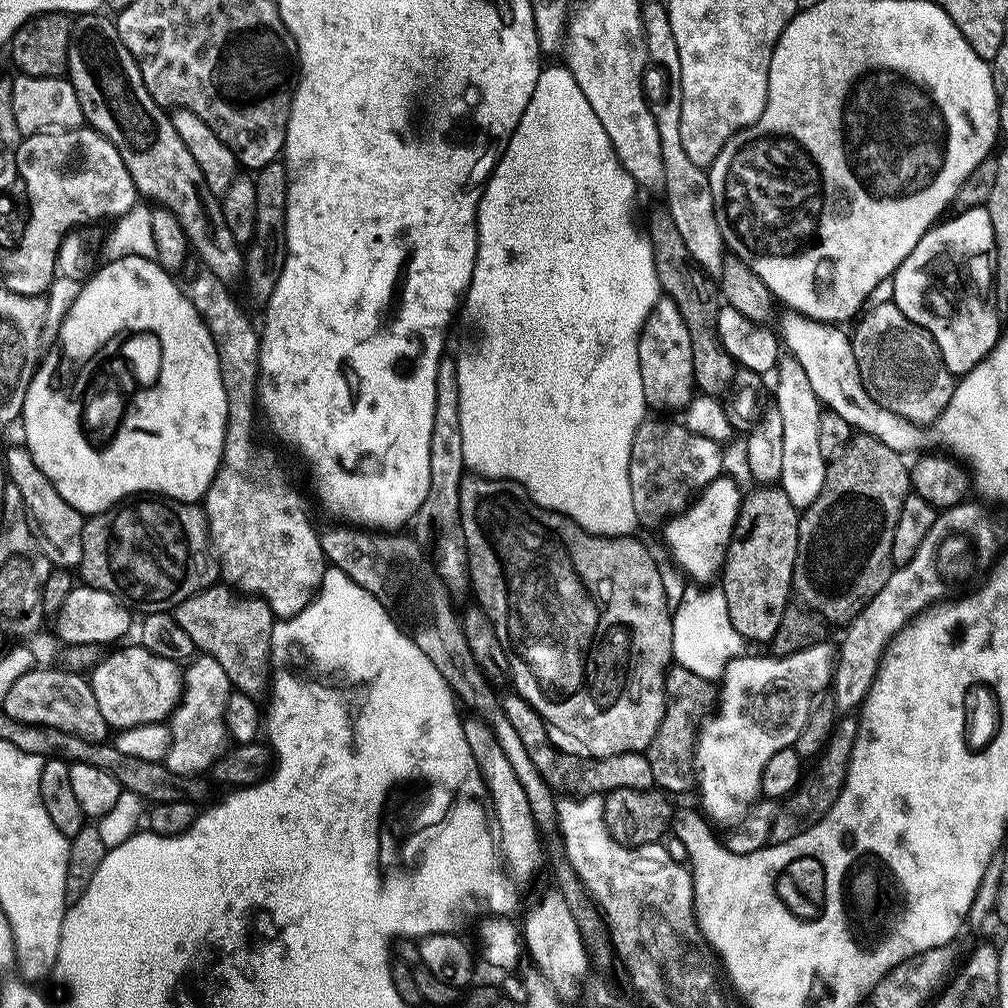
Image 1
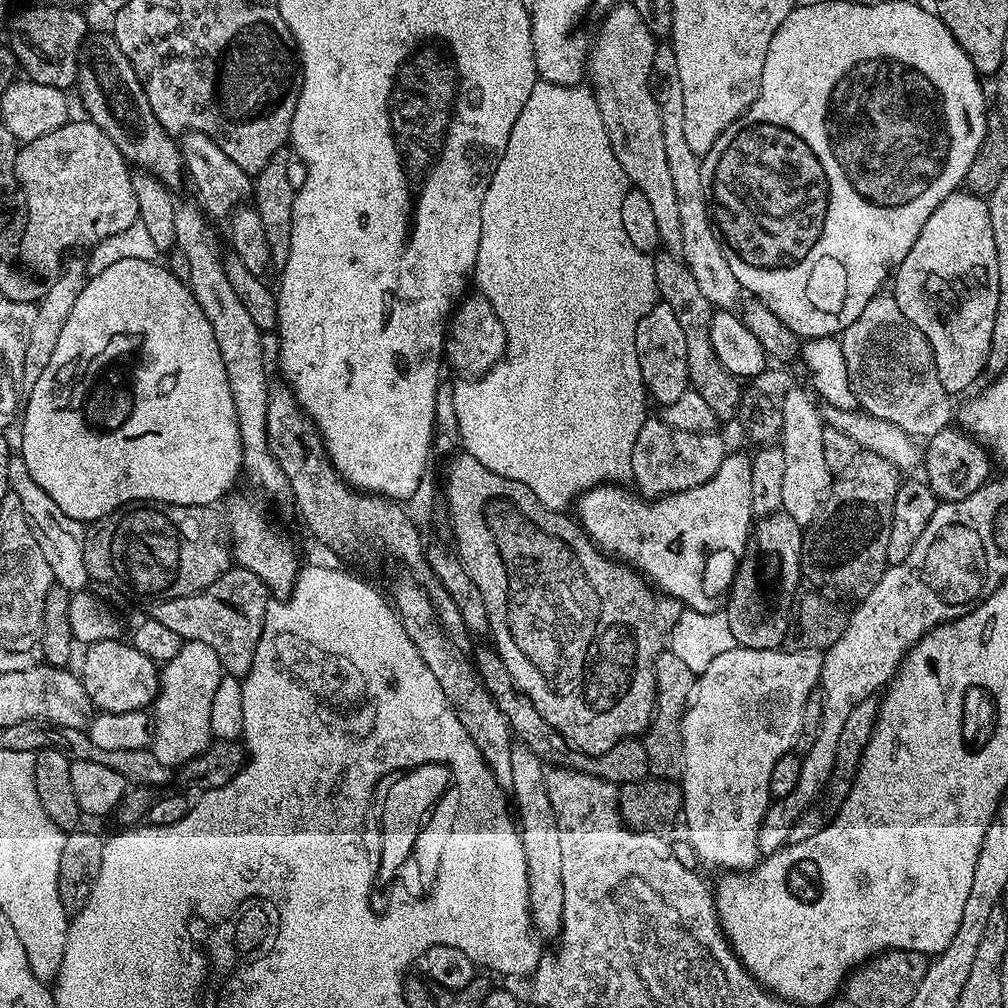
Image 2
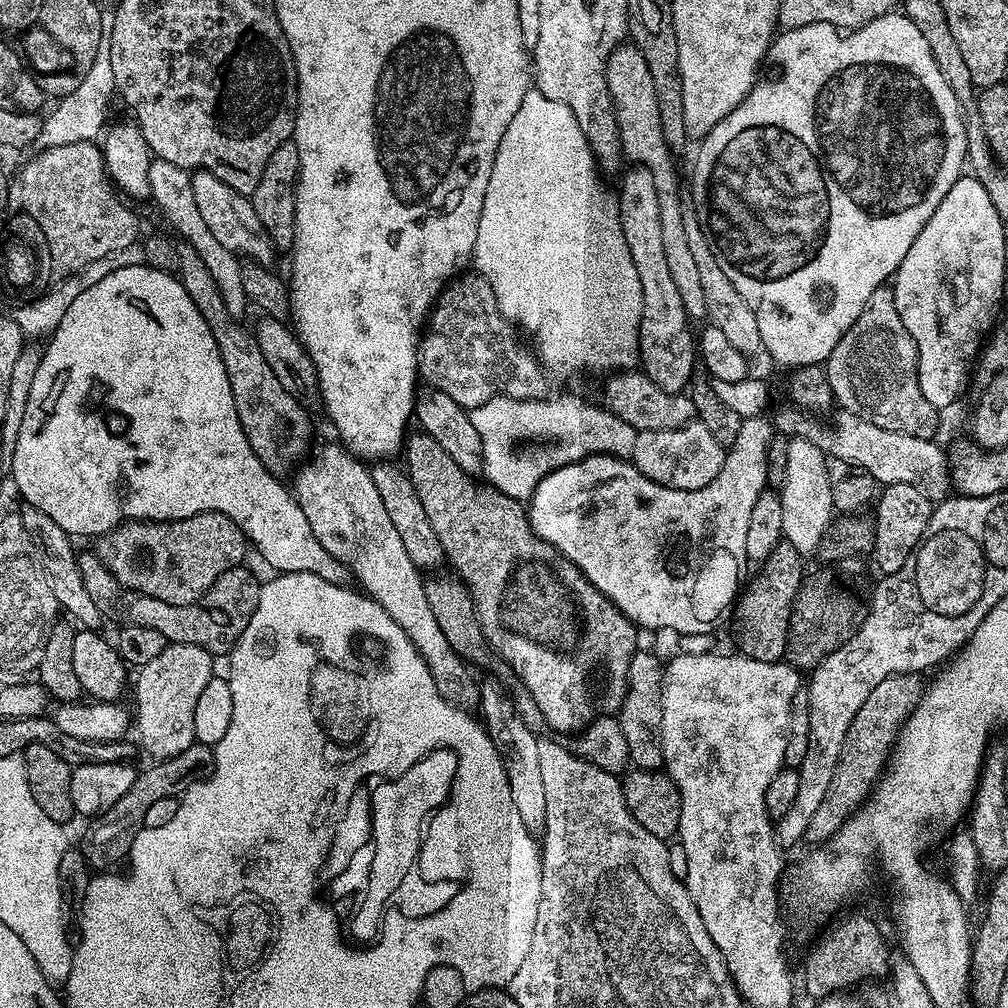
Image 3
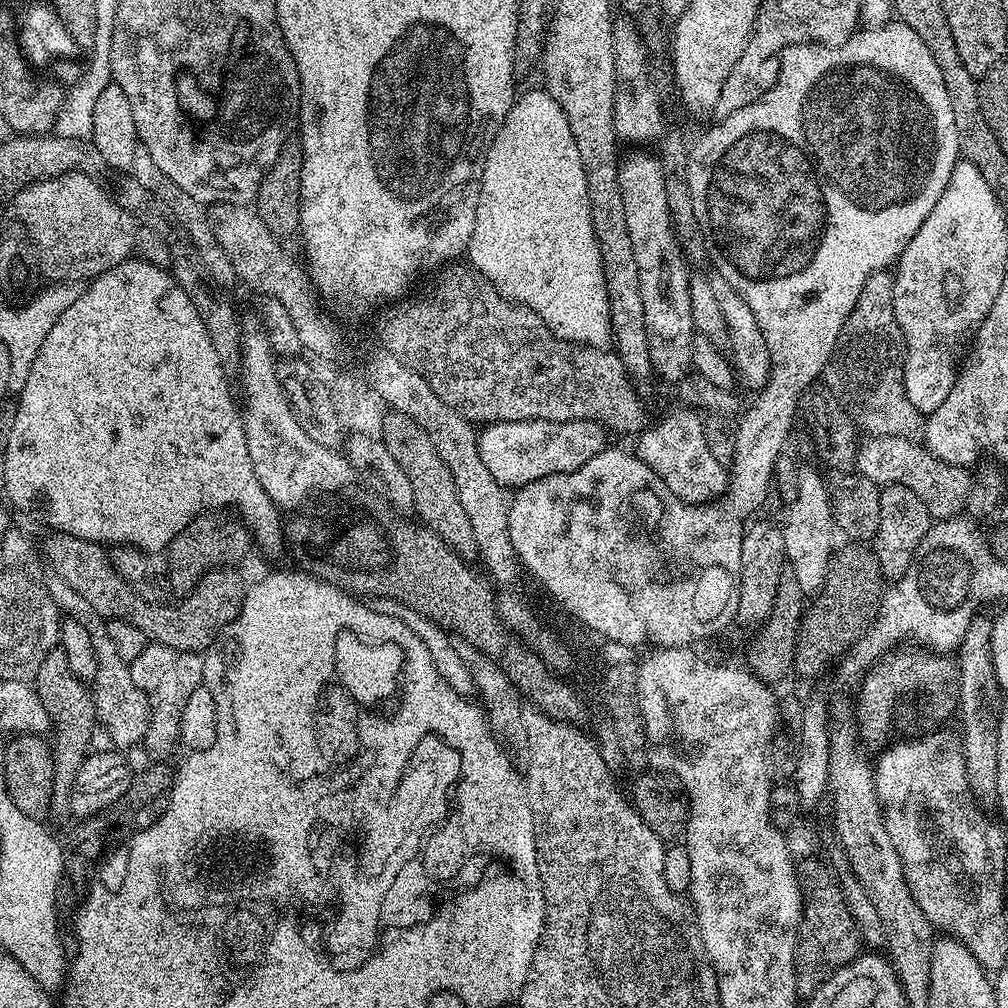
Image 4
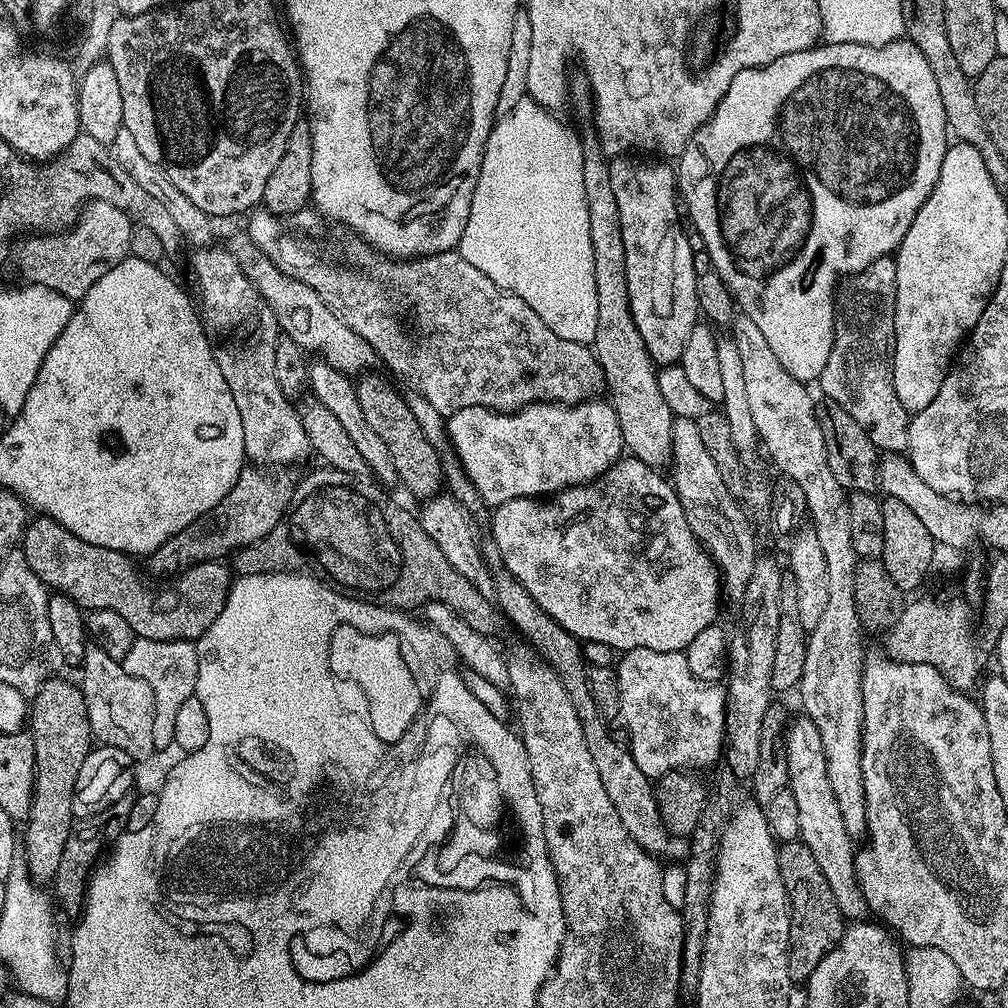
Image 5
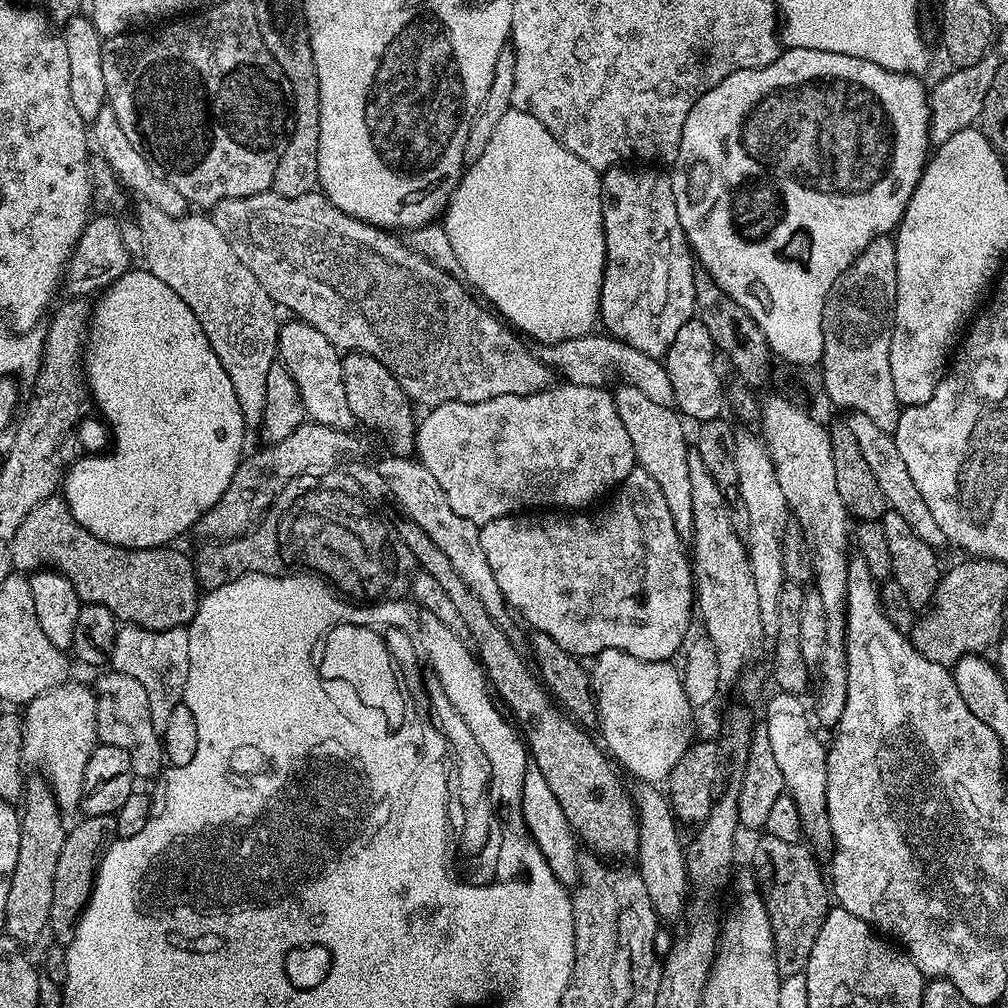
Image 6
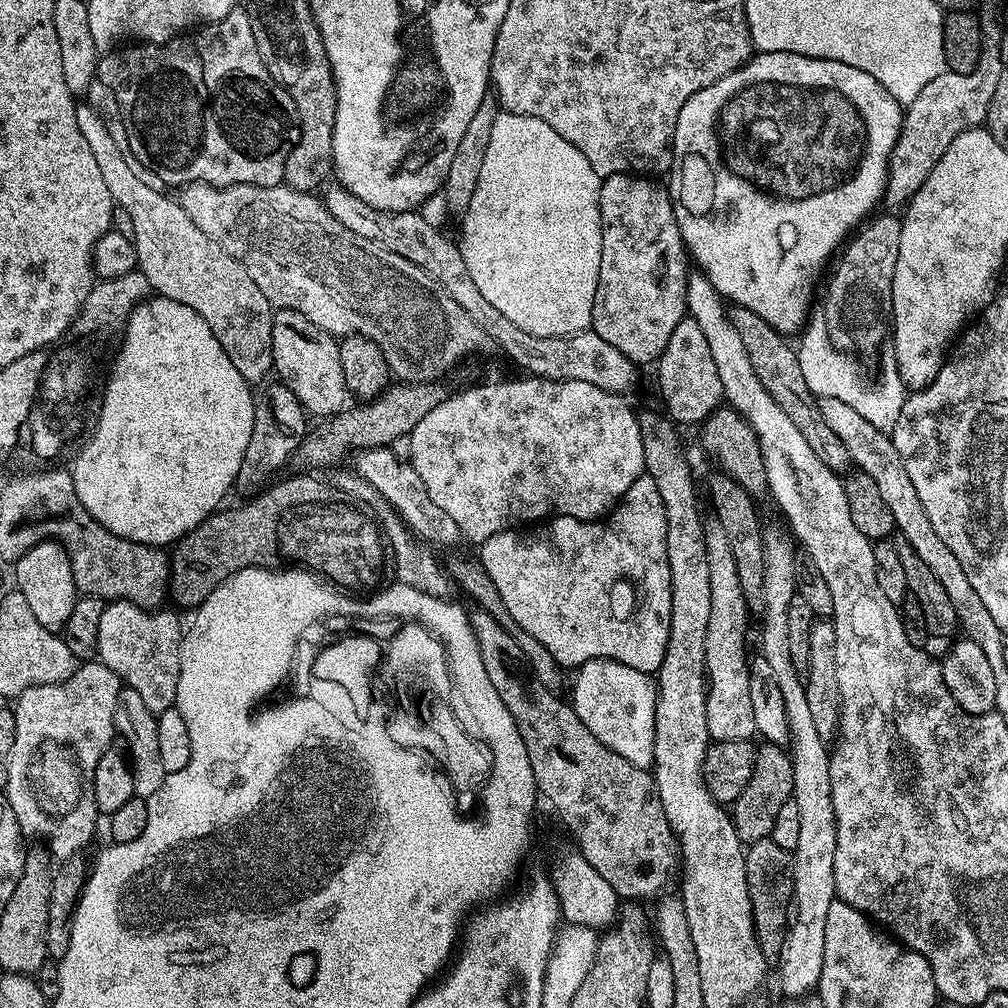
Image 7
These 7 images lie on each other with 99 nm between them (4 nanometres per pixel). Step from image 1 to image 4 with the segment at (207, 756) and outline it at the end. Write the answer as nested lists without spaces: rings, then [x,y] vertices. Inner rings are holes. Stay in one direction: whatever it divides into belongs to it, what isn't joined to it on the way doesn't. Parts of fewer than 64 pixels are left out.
[[[149,643],[138,658],[130,666],[132,677],[141,692],[145,692],[152,707],[150,726],[146,730],[142,744],[148,747],[152,758],[164,758],[181,743],[180,727],[182,726],[182,710],[186,706],[186,698],[194,694],[194,690],[204,684],[204,662],[197,653],[174,650],[170,646]]]

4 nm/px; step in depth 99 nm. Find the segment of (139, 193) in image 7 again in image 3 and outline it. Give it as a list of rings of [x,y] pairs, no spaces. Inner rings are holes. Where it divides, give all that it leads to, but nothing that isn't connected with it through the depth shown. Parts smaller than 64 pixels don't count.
[[[336,444],[326,445],[296,478],[294,495],[300,501],[300,506],[310,522],[313,541],[320,546],[336,544],[332,548],[333,554],[342,563],[348,564],[349,570],[360,579],[359,587],[371,596],[378,606],[382,606],[382,610],[386,610],[388,617],[403,630],[404,639],[411,642],[418,654],[422,654],[430,679],[436,684],[437,693],[443,696],[445,701],[461,709],[476,708],[480,704],[480,684],[471,676],[473,673],[464,657],[454,651],[446,640],[442,626],[438,626],[438,618],[434,618],[434,610],[430,610],[430,602],[426,602],[425,581],[420,578],[421,569],[417,568],[410,554],[406,554],[406,546],[402,546],[402,537],[398,535],[398,530],[394,530],[394,522],[390,522],[390,514],[386,514],[382,506],[382,496],[374,486],[369,469],[347,448]]]

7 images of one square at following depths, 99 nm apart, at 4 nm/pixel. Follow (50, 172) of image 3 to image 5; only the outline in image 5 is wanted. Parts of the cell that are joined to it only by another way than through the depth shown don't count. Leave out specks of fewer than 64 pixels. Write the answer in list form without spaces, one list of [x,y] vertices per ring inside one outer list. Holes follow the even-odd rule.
[[[93,200],[85,203],[82,211],[74,227],[68,230],[73,232],[65,236],[36,236],[18,248],[24,256],[24,264],[18,272],[28,272],[28,282],[52,288],[73,302],[79,302],[102,274],[114,270],[118,262],[129,256],[134,227],[123,208],[110,206],[110,202]]]

